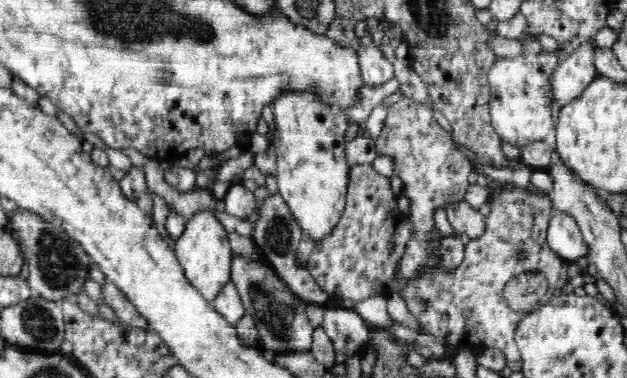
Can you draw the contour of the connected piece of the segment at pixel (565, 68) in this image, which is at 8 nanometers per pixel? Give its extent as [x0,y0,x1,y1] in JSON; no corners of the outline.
[555,40,599,110]

